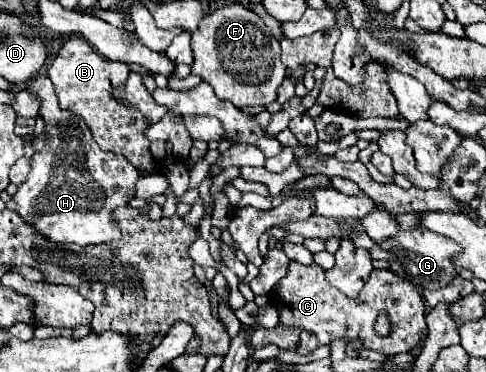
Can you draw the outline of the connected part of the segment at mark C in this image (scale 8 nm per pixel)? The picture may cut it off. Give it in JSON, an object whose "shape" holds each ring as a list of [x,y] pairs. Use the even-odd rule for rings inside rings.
{"shape":[[[291,262],[287,276],[281,278],[279,284],[271,290],[271,304],[277,308],[283,326],[301,328],[301,340],[295,352],[305,356],[311,354],[315,348],[333,342],[335,338],[345,338],[347,342],[359,338],[365,348],[377,350],[381,354],[413,352],[421,346],[425,338],[423,332],[427,330],[425,300],[419,288],[399,278],[391,270],[373,270],[359,296],[347,298],[327,284],[325,270],[319,264],[303,266],[299,262]],[[381,312],[389,316],[391,332],[387,336],[375,334],[375,322]]]}

